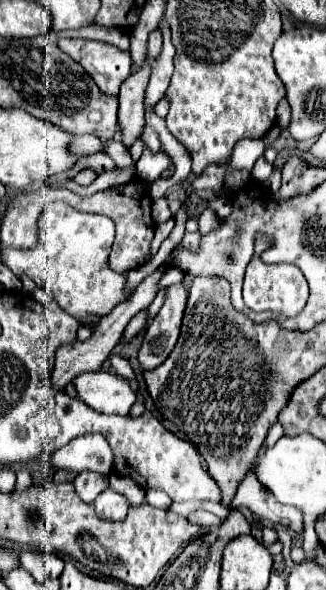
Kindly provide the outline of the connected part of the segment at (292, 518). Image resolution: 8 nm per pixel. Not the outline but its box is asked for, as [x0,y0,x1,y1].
[172,473,304,537]

